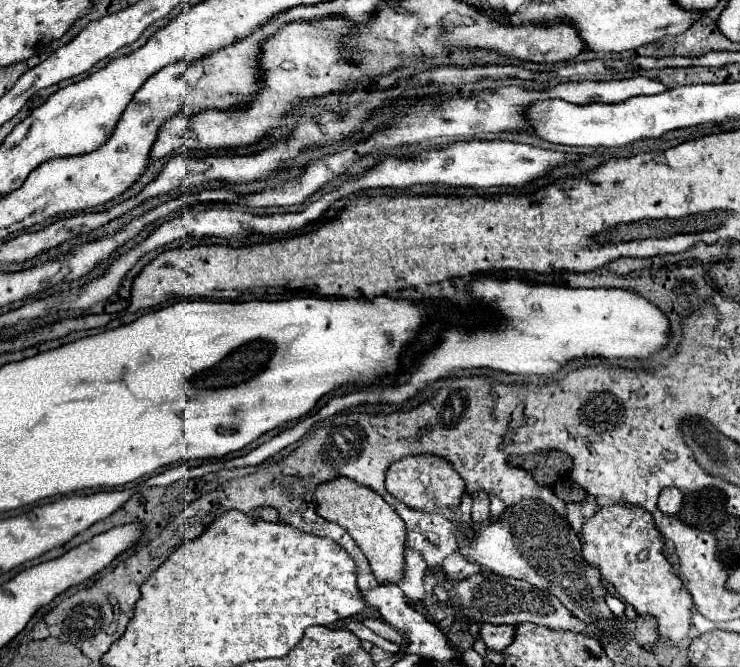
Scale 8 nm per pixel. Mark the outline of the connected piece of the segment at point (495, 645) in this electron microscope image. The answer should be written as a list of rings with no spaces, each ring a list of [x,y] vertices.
[[[480,623],[480,639],[484,645],[492,651],[504,651],[514,639],[514,627],[512,625],[492,625],[492,623]]]

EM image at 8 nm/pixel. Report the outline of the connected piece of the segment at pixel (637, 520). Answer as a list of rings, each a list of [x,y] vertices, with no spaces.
[[[604,507],[582,527],[584,559],[600,567],[602,577],[628,605],[636,609],[638,615],[656,619],[660,637],[680,643],[688,637],[694,603],[680,577],[662,555],[662,547],[662,535],[656,531],[652,517],[646,511],[640,511],[640,507]]]

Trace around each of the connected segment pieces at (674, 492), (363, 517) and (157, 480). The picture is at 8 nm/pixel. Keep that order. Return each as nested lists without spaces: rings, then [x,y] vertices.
[[[676,487],[664,489],[664,491],[660,493],[658,509],[660,509],[664,515],[676,515],[676,513],[680,511],[680,505],[682,505],[682,493],[680,493]]]
[[[334,479],[314,491],[314,507],[320,517],[340,525],[368,557],[374,577],[380,585],[398,583],[404,575],[404,551],[406,551],[406,525],[398,513],[374,491],[352,483],[352,479]]]
[[[176,465],[176,467],[172,467],[172,469],[166,469],[164,473],[158,473],[158,475],[150,477],[144,485],[146,485],[146,487],[152,487],[152,485],[168,487],[168,485],[172,485],[174,481],[180,481],[180,479],[194,479],[194,477],[202,477],[202,475],[206,475],[206,465],[200,465],[200,467]]]

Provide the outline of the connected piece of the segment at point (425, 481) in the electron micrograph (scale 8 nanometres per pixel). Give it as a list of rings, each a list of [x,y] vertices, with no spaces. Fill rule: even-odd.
[[[414,455],[402,461],[396,461],[386,475],[386,489],[388,493],[398,499],[400,503],[418,509],[418,511],[440,511],[440,509],[456,509],[464,495],[464,481],[452,469],[446,459],[432,457],[432,455]]]

